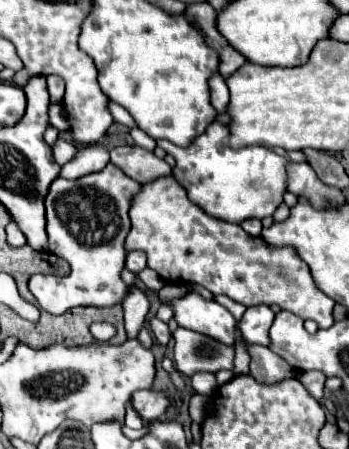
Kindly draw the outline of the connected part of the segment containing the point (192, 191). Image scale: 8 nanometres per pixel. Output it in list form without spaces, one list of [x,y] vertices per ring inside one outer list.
[[[212,123],[206,133],[196,137],[188,147],[178,147],[166,139],[158,139],[156,143],[176,159],[174,177],[186,187],[188,197],[212,217],[230,223],[242,223],[254,217],[272,217],[288,191],[286,167],[290,161],[266,147],[230,149],[222,143],[226,135],[226,125]]]

